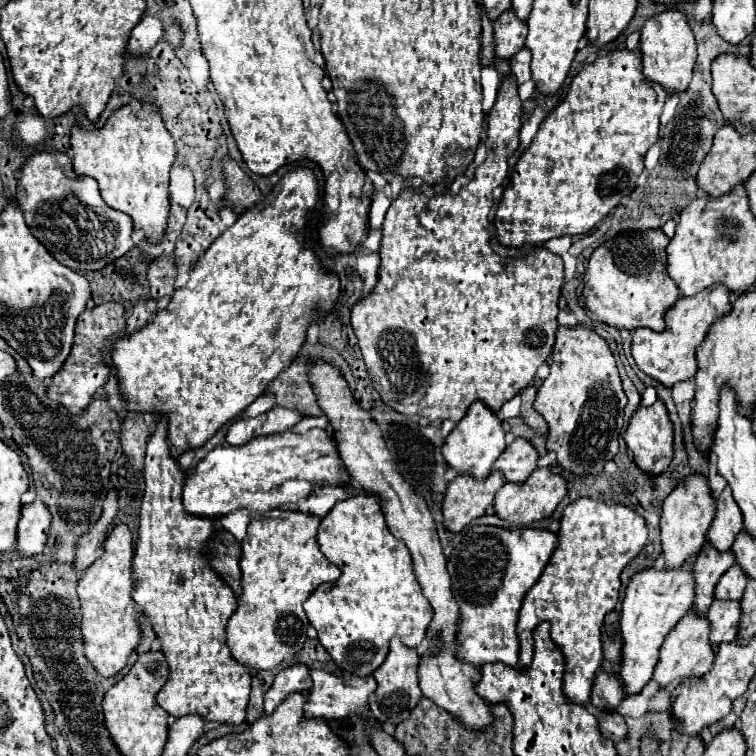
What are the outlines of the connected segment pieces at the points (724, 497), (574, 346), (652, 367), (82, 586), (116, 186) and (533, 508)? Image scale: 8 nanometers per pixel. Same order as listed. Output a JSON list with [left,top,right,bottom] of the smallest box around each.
[[709,487,743,551],[535,325,627,475],[631,287,731,387],[77,523,141,677],[71,99,177,241],[493,465,567,527]]

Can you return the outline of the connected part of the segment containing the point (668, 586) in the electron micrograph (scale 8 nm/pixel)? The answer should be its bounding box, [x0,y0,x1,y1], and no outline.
[621,559,695,695]

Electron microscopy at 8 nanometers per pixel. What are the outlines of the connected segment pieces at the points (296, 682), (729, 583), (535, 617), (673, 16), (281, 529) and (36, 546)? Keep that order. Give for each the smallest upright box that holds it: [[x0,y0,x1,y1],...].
[[265,663,311,713],[715,567,747,599],[519,497,647,703],[641,11,697,93],[227,511,339,669],[17,501,51,555]]

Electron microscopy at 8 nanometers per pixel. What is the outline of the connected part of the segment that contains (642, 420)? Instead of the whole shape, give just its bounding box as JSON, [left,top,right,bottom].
[625,399,673,475]

